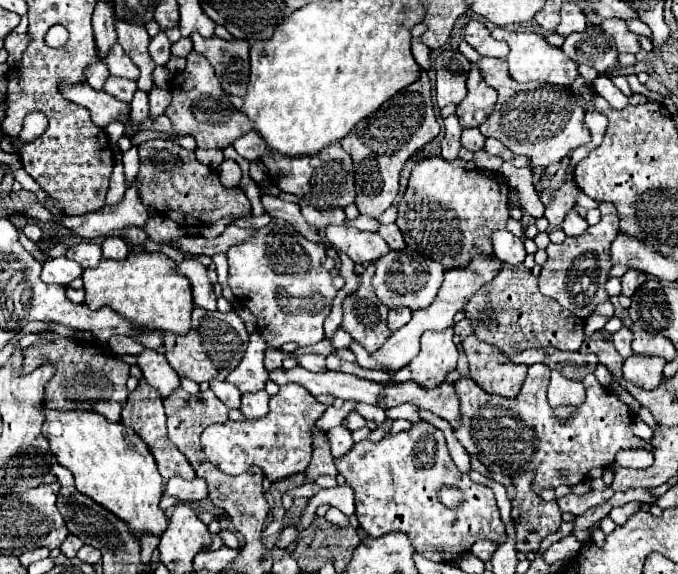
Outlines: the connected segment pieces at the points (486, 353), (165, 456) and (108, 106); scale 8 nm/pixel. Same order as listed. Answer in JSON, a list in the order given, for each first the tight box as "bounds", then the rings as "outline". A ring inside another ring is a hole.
[{"bounds":[462,337,526,399],"outline":[[[474,337],[466,339],[462,343],[462,349],[470,361],[470,377],[486,393],[508,399],[518,395],[526,377],[526,365],[510,363],[508,355],[502,355],[496,347]]]},{"bounds":[122,379,196,479],"outline":[[[140,379],[138,387],[130,393],[128,397],[128,403],[126,407],[122,409],[122,423],[132,427],[140,437],[142,441],[148,445],[148,449],[152,451],[156,463],[158,463],[158,469],[160,469],[160,475],[164,479],[170,479],[170,477],[182,477],[182,479],[194,479],[196,473],[192,469],[192,465],[186,461],[186,457],[178,451],[178,447],[168,439],[168,433],[166,433],[166,415],[164,415],[164,407],[162,407],[162,399],[158,395],[156,389],[152,389],[152,385],[148,385],[144,379]]]},{"bounds":[60,83,130,127],"outline":[[[60,83],[60,93],[64,95],[64,99],[88,109],[92,123],[98,125],[98,127],[106,127],[110,121],[118,119],[120,115],[128,115],[130,113],[130,105],[128,103],[118,101],[112,95],[104,93],[104,91],[92,89],[86,83],[80,83],[80,85]]]}]

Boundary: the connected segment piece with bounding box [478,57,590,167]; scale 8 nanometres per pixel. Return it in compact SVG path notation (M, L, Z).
M482 57L478 61L478 69L484 81L488 81L488 85L498 91L494 113L486 119L486 123L480 125L480 133L484 137L502 141L510 151L528 155L532 165L540 167L562 161L570 151L590 141L590 129L584 123L586 109L570 87L550 83L518 83L510 77L506 59Z

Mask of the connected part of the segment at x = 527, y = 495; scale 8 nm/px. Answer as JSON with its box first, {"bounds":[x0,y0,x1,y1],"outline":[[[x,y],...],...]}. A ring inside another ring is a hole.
{"bounds":[512,473,562,551],"outline":[[[532,473],[512,477],[516,495],[512,499],[512,523],[516,527],[516,551],[538,551],[542,539],[556,533],[562,511],[556,501],[544,501],[532,493]]]}

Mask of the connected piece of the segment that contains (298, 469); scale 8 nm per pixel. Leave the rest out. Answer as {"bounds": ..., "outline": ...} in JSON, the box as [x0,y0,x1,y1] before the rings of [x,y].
{"bounds":[202,385,326,481],"outline":[[[284,385],[270,397],[270,411],[266,417],[210,425],[202,433],[202,447],[208,461],[228,475],[240,475],[250,465],[258,465],[268,481],[280,481],[306,471],[312,459],[312,427],[324,411],[326,405],[318,403],[304,387]]]}

